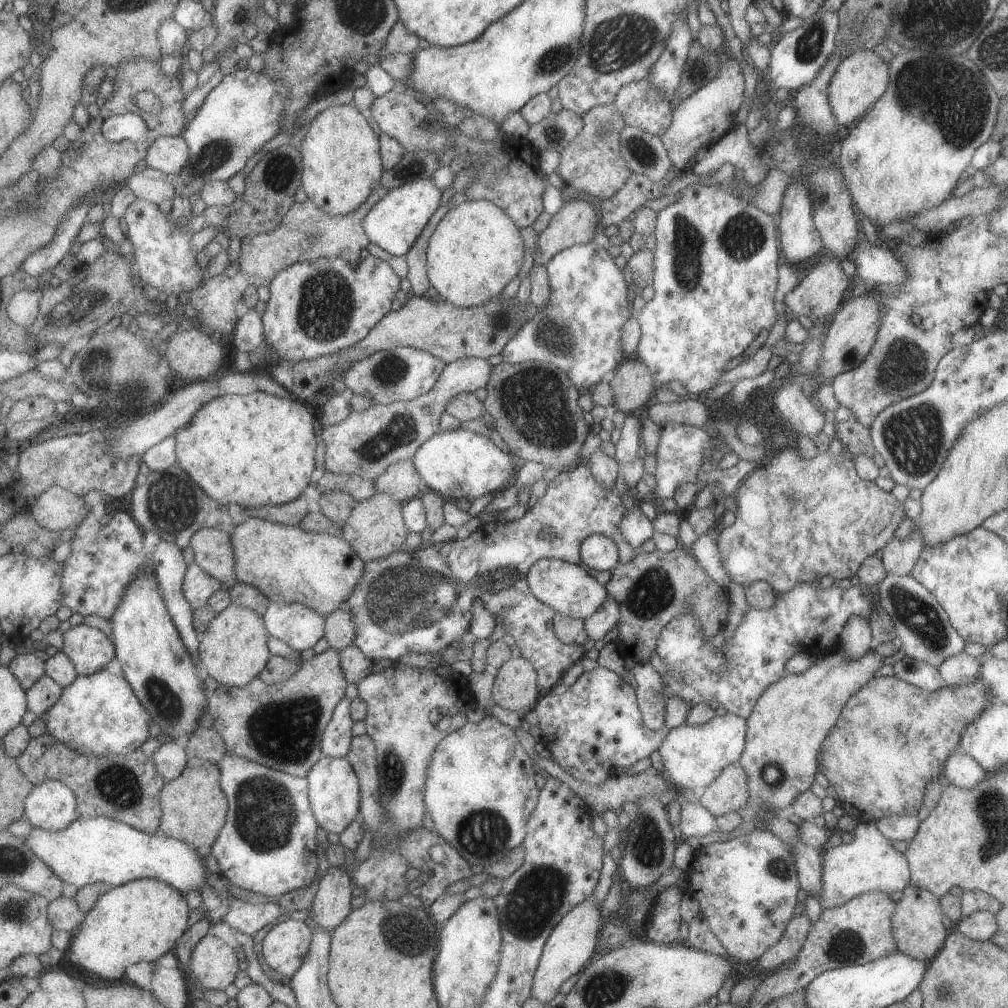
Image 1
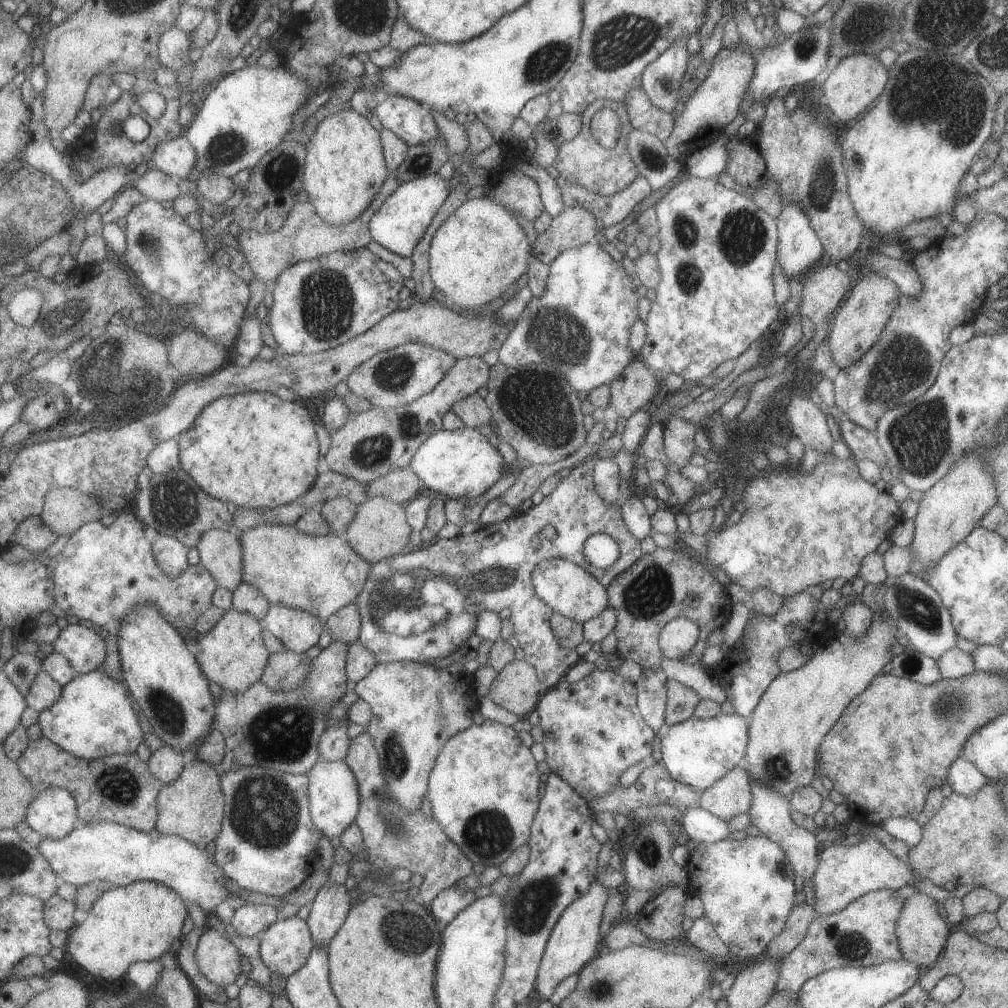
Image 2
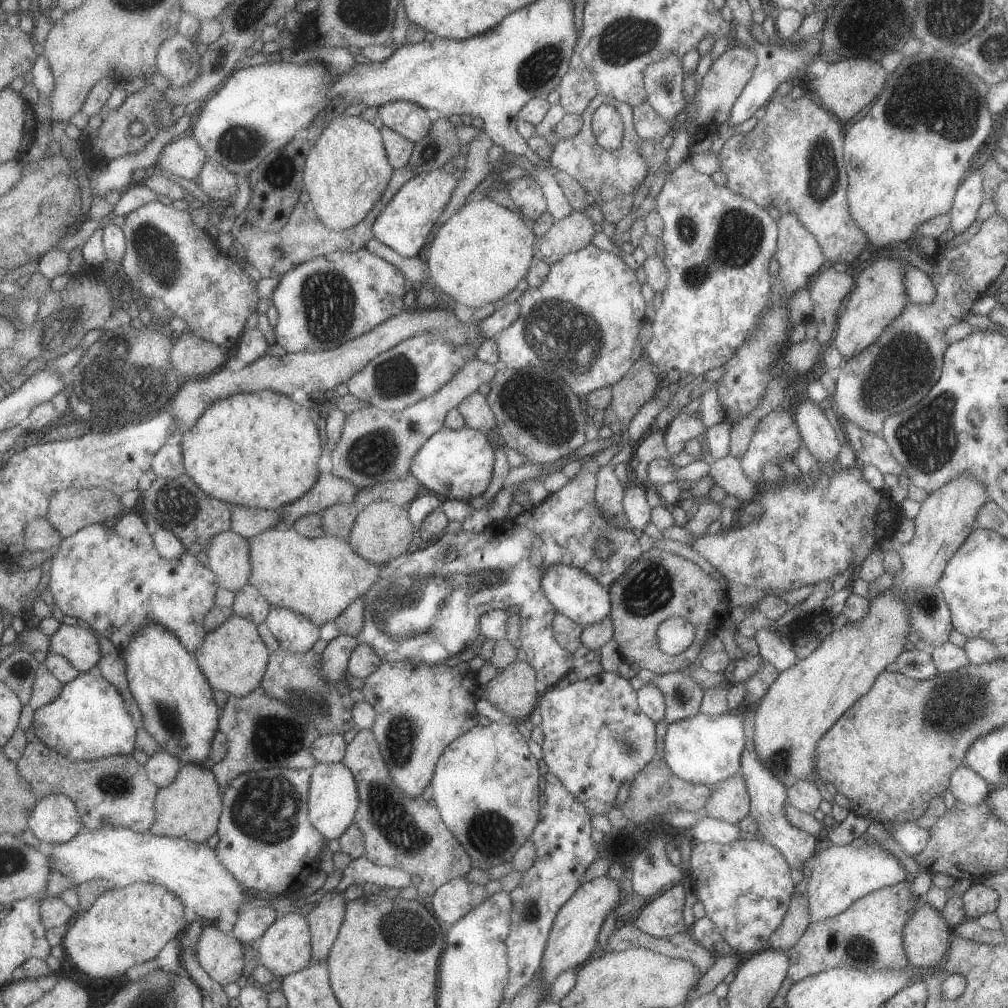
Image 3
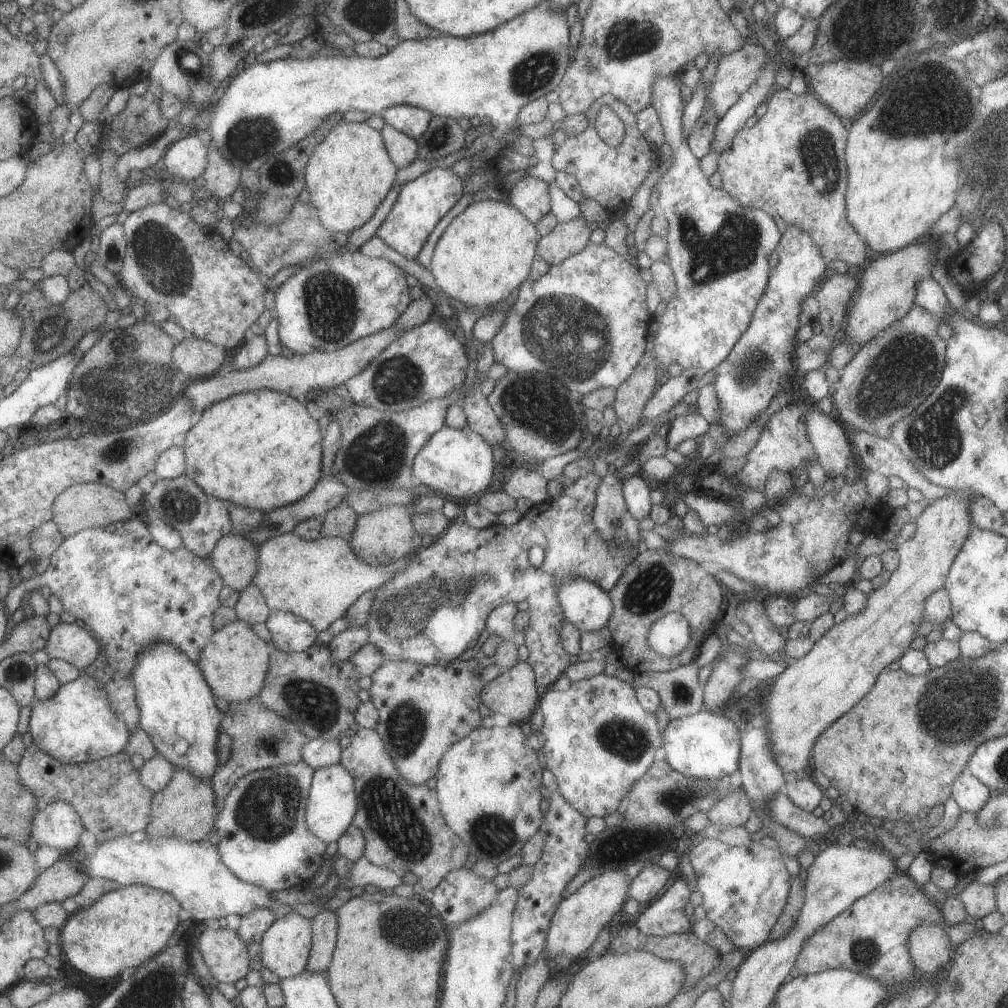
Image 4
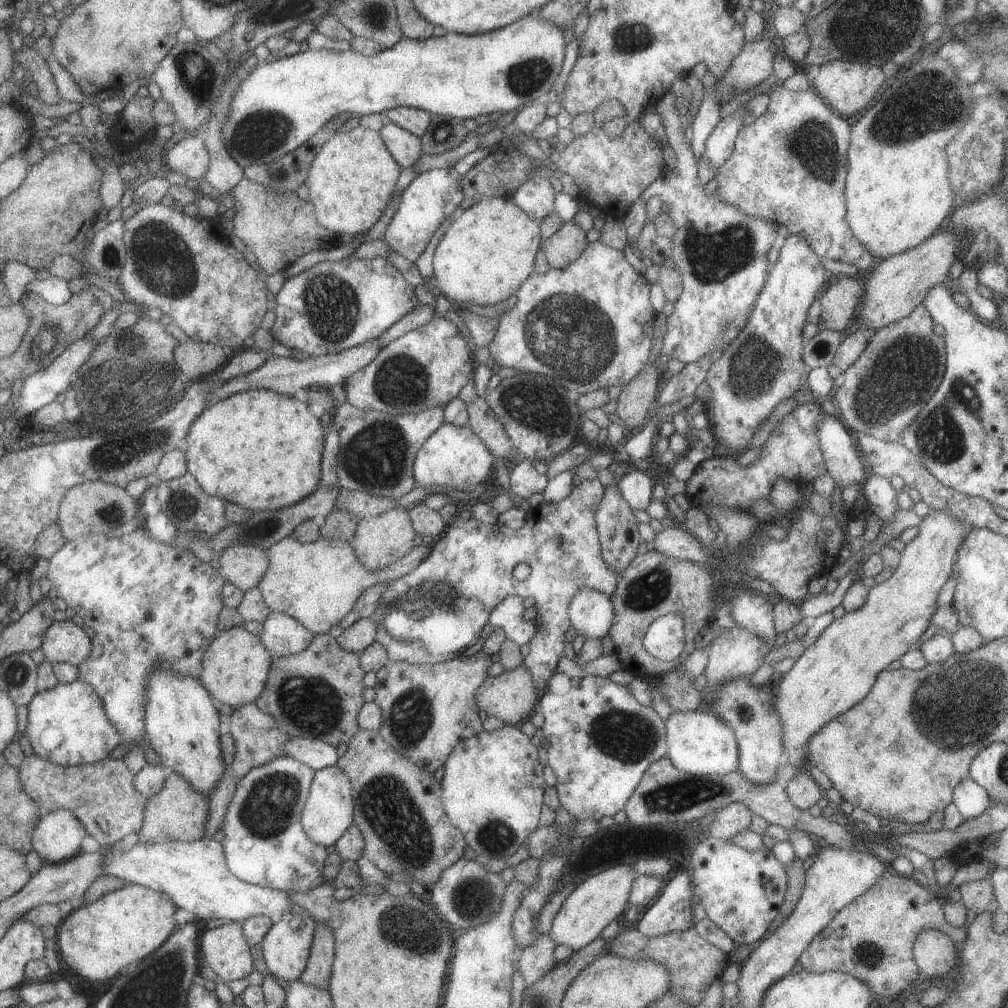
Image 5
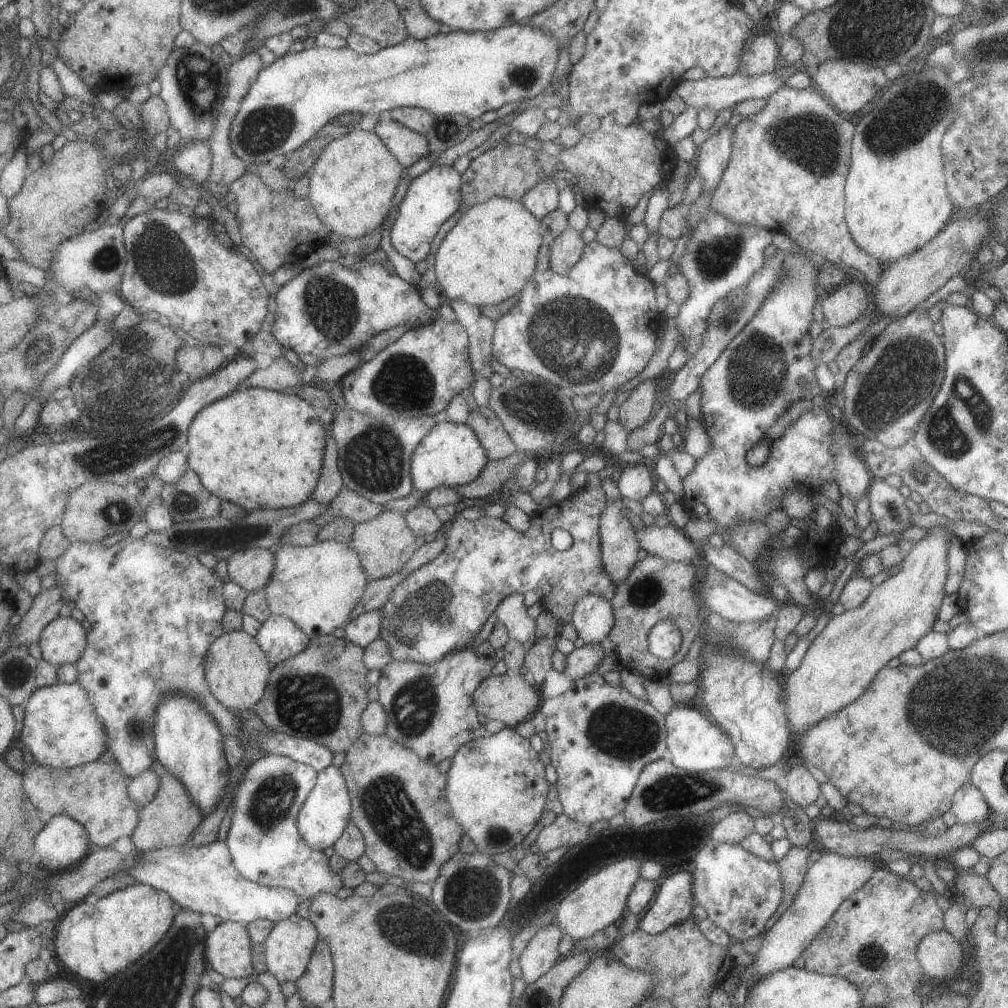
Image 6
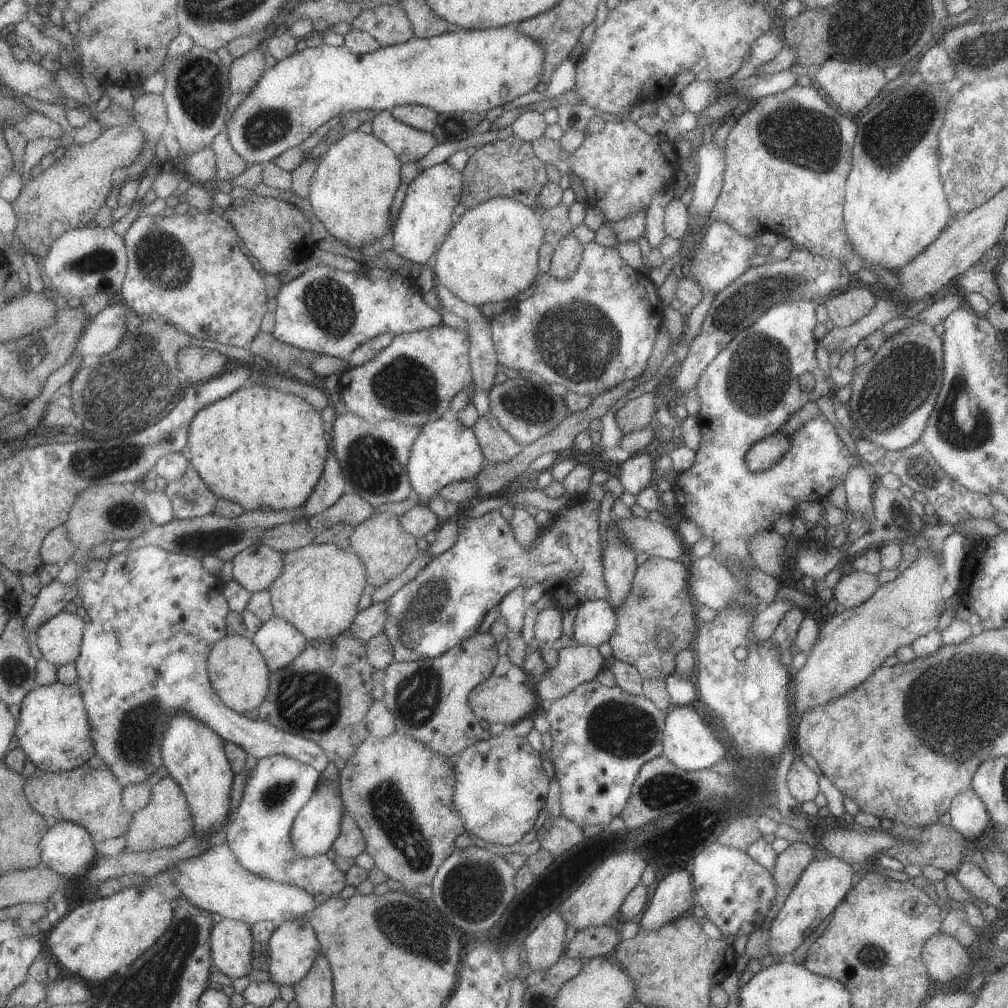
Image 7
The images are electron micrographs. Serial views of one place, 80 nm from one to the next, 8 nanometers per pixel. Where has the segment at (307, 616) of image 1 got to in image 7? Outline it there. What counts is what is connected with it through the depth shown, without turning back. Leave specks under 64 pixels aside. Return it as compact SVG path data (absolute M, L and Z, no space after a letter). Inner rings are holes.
M275 616L261 623L250 639L265 659L271 673L288 665L301 654L307 642L292 624Z

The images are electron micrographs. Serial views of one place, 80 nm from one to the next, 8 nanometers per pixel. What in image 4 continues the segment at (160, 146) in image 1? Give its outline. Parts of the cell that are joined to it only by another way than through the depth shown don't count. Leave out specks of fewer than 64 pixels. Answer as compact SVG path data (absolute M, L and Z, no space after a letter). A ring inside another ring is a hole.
M192 130L185 132L165 150L160 166L181 179L201 179L206 166L206 149Z

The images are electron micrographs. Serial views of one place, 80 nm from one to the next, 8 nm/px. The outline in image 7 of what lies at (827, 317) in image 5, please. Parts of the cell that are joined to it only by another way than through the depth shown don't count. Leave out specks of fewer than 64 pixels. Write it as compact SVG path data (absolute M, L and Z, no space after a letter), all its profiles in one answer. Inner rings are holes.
M849 288L824 302L828 319L837 328L852 325L865 316L875 304L875 296L868 288Z

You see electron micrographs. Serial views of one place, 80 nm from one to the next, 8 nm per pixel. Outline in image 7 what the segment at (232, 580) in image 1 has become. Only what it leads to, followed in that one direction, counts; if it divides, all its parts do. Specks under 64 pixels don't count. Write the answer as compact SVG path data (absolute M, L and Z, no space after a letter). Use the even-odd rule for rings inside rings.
M261 544L244 548L235 553L234 557L230 560L232 562L233 579L250 593L268 590L269 585L281 574L282 555L279 550Z

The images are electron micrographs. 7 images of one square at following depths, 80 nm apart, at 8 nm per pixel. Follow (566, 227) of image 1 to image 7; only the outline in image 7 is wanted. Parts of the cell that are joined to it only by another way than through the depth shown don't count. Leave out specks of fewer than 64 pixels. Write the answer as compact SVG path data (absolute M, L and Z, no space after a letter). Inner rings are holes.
M569 232L553 247L547 274L554 279L568 279L577 270L581 257L582 244Z

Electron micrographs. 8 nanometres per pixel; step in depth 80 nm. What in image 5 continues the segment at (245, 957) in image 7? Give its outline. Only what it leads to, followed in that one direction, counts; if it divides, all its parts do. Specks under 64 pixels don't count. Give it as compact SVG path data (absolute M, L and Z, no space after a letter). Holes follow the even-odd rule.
M223 923L211 929L202 927L198 958L211 967L223 983L246 977L253 972L250 945L240 923Z

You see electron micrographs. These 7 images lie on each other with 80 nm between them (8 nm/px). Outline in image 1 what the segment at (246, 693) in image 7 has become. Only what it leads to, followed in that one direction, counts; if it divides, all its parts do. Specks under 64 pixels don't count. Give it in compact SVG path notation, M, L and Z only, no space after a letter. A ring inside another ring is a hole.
M233 603L218 612L200 635L197 652L198 659L202 662L201 671L204 676L216 680L219 685L244 687L265 668L265 663L271 655L266 645L268 632L265 630L262 616Z

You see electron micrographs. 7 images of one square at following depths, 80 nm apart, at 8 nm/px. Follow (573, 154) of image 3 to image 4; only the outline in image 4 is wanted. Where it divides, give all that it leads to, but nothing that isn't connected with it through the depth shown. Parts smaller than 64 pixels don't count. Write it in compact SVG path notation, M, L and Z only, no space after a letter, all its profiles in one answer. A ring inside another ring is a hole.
M604 95L595 98L586 113L587 128L577 136L566 139L556 145L551 158L551 165L555 171L562 171L577 180L577 185L584 198L593 199L607 212L613 210L625 210L629 200L639 185L647 178L651 168L659 159L657 148L649 145L643 136L639 134L635 126L635 116L625 104L616 100L613 96ZM601 106L609 106L615 112L624 126L624 136L621 144L607 146L595 132L595 118Z

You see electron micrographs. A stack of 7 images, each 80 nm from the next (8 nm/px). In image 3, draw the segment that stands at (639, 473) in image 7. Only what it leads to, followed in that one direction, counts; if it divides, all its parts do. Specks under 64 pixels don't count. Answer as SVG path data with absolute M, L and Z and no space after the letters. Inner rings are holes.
M628 482L622 496L622 507L631 530L641 534L644 524L650 520L650 509L645 501L645 489Z

